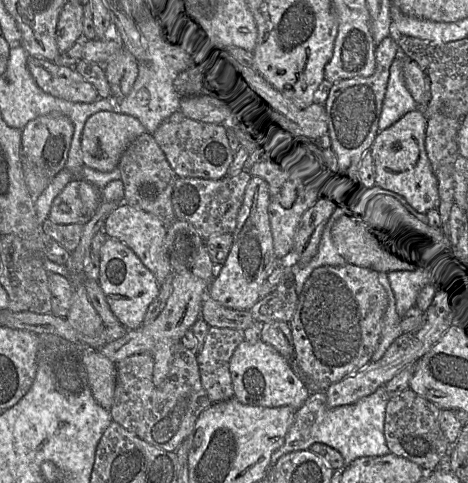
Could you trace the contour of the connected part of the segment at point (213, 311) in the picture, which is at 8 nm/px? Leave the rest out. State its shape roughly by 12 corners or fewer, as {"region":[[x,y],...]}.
{"region":[[207,294],[201,317],[209,327],[245,330],[249,310],[227,308]]}

